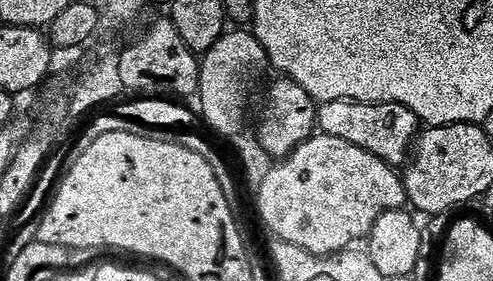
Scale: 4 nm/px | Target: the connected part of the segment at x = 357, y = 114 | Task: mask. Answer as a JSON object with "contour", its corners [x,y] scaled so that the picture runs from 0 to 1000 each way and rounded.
{"contour":[[[716,352],[669,359],[647,370],[641,402],[641,445],[647,477],[669,488],[694,488],[742,544],[759,544],[793,594],[811,601],[830,577],[840,537],[840,512],[854,477],[856,441],[848,413],[805,367],[728,367]]]}

